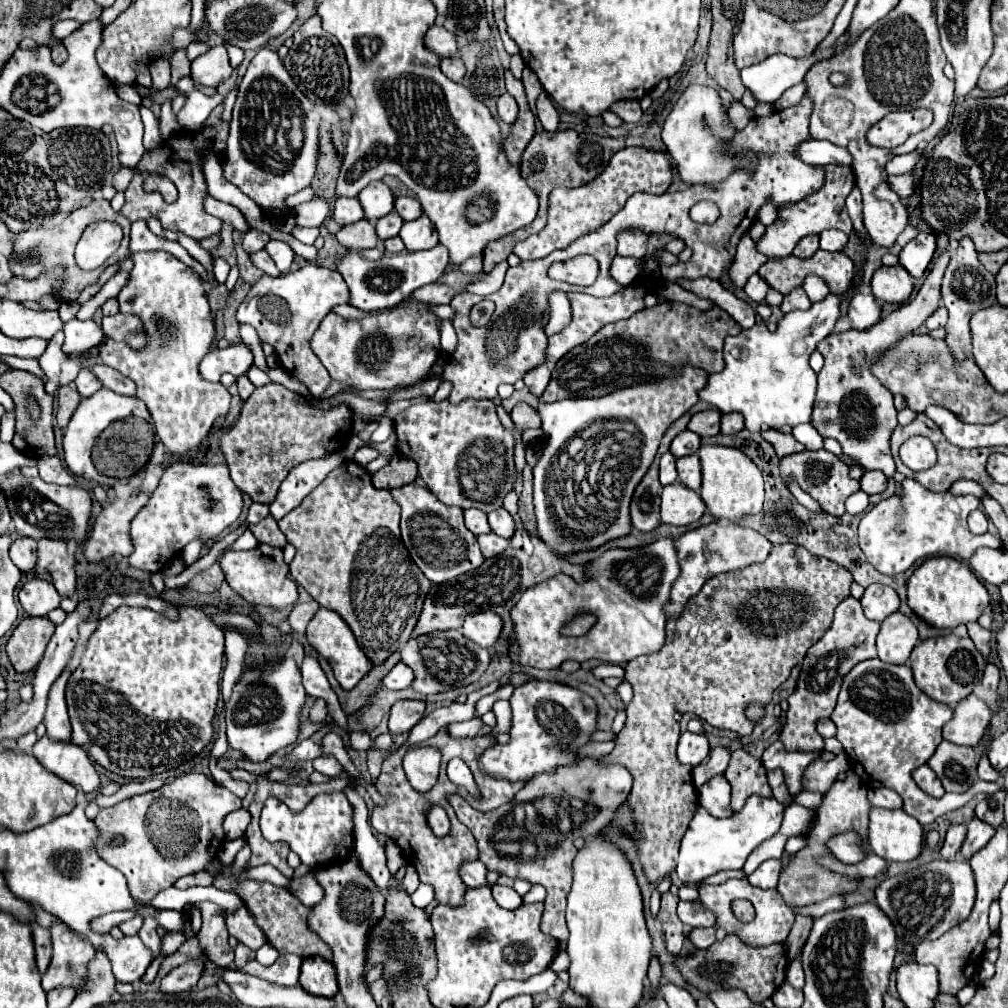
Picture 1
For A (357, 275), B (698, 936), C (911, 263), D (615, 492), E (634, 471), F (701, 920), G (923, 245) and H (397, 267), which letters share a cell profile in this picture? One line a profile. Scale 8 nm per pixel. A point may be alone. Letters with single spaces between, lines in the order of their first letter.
A H
B
C G
D E
F

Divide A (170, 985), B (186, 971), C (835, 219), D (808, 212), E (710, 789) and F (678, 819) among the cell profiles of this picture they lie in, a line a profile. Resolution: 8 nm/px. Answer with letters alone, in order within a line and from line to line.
A B
C D
E
F

